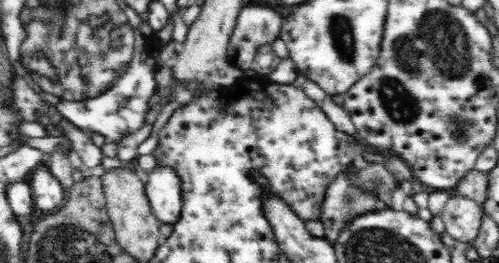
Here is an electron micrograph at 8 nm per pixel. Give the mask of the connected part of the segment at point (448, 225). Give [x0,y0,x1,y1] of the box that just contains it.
[439,195,483,247]

